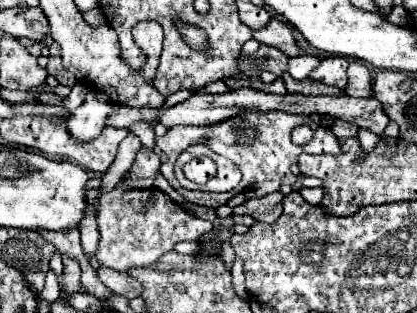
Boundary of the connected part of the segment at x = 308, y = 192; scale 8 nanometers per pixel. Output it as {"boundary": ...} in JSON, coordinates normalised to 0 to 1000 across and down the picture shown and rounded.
{"boundary":[[[722,597],[722,604],[717,604],[717,617],[722,617],[722,623],[727,623],[727,636],[731,636],[731,642],[741,642],[746,655],[765,655],[765,649],[775,642],[775,629],[779,629],[775,597],[760,597],[760,604],[736,604],[736,597]]]}

